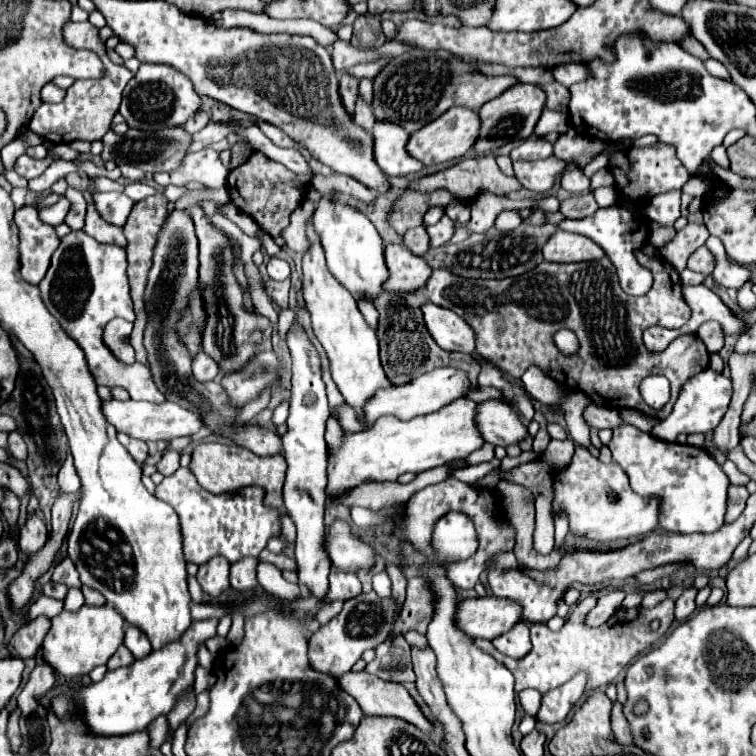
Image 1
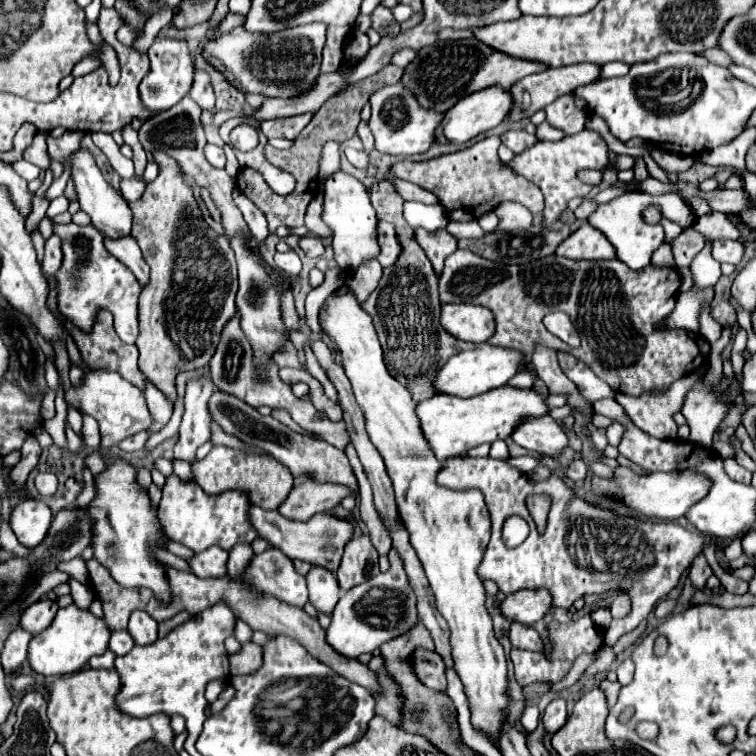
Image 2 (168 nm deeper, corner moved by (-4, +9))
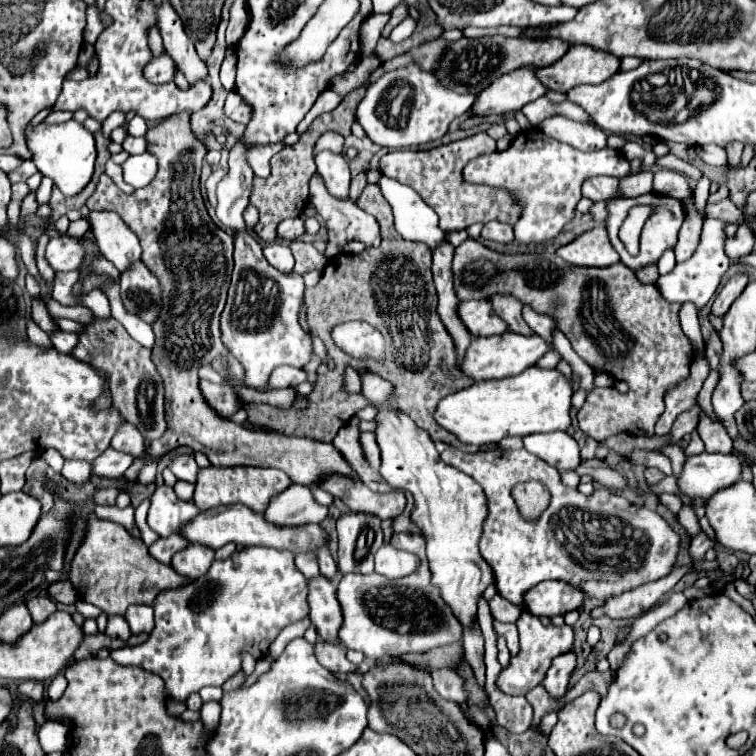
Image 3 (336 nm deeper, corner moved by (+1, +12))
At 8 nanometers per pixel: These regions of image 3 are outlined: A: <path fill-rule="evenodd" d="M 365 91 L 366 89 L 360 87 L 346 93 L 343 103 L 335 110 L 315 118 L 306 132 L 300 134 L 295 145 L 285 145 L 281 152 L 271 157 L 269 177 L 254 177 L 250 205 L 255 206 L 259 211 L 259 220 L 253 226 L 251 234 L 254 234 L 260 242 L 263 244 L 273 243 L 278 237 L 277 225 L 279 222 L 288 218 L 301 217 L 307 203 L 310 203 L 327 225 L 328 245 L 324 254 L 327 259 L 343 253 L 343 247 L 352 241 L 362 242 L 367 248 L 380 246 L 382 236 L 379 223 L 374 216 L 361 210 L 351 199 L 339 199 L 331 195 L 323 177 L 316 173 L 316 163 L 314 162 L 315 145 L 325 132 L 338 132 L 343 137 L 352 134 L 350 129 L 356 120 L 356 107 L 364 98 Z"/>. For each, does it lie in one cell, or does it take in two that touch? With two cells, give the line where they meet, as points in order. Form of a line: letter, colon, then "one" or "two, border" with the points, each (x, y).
A: two, border (315, 173), (308, 180), (307, 202)

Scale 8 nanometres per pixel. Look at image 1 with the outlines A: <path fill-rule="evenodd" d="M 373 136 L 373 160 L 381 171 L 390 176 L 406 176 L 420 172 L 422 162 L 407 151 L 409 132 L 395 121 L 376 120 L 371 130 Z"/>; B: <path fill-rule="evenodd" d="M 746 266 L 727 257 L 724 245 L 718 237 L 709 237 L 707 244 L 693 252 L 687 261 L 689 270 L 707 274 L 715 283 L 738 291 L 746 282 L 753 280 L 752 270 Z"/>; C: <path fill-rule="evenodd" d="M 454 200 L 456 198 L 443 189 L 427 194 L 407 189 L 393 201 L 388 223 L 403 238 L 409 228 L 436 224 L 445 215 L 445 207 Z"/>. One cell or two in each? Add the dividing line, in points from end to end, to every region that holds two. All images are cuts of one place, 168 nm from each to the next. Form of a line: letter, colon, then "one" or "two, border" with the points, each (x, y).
A: one
B: two, border (705, 244), (715, 260), (715, 265), (710, 275)
C: two, border (444, 207), (430, 207), (423, 214), (423, 223)

